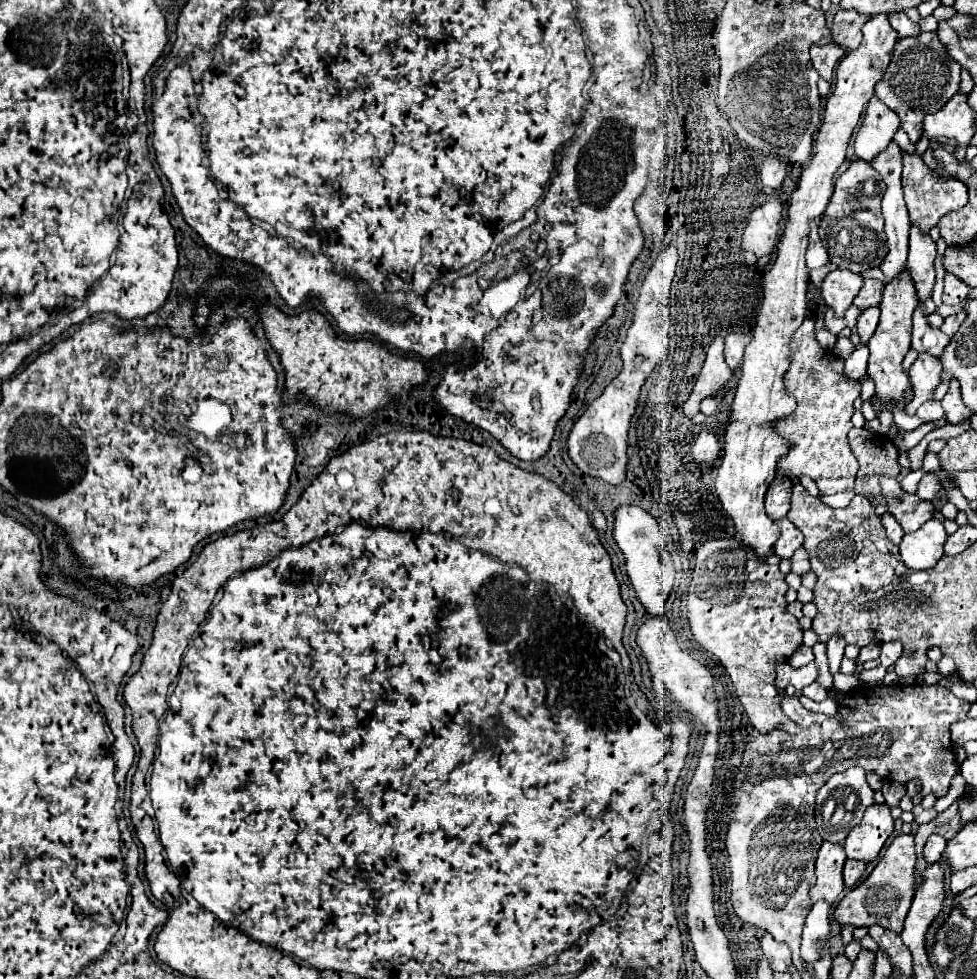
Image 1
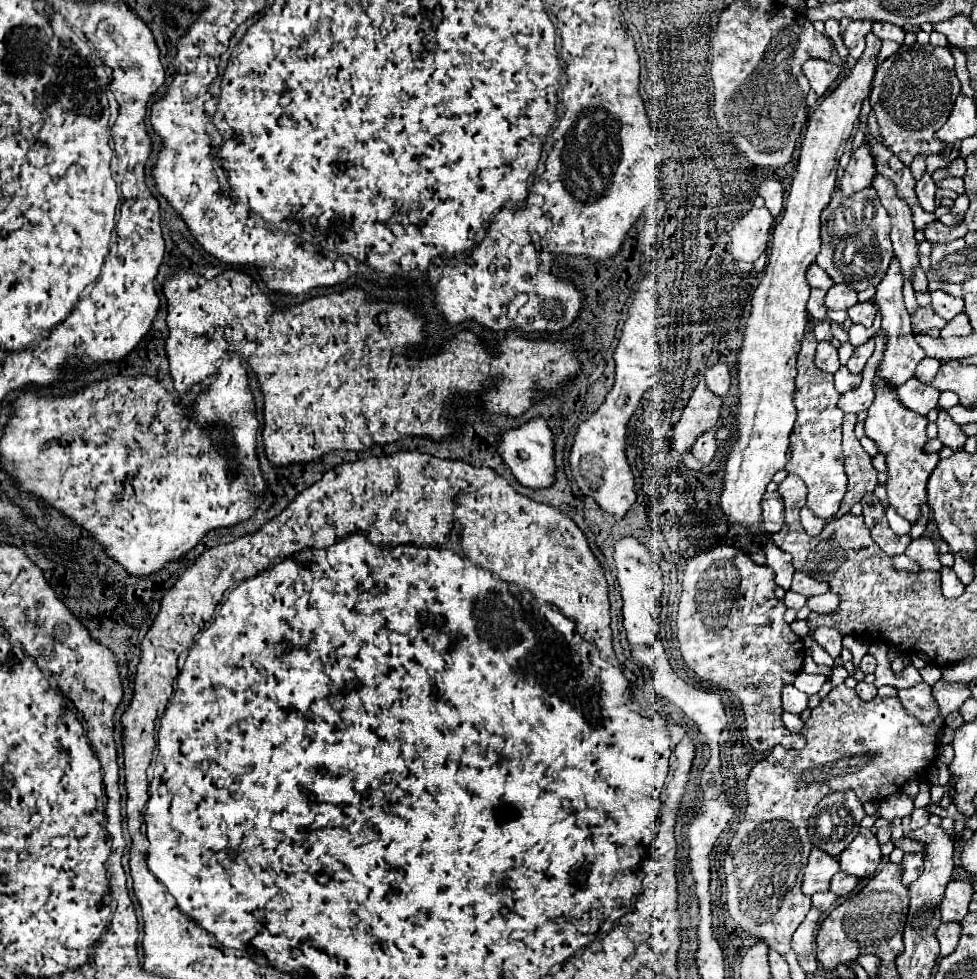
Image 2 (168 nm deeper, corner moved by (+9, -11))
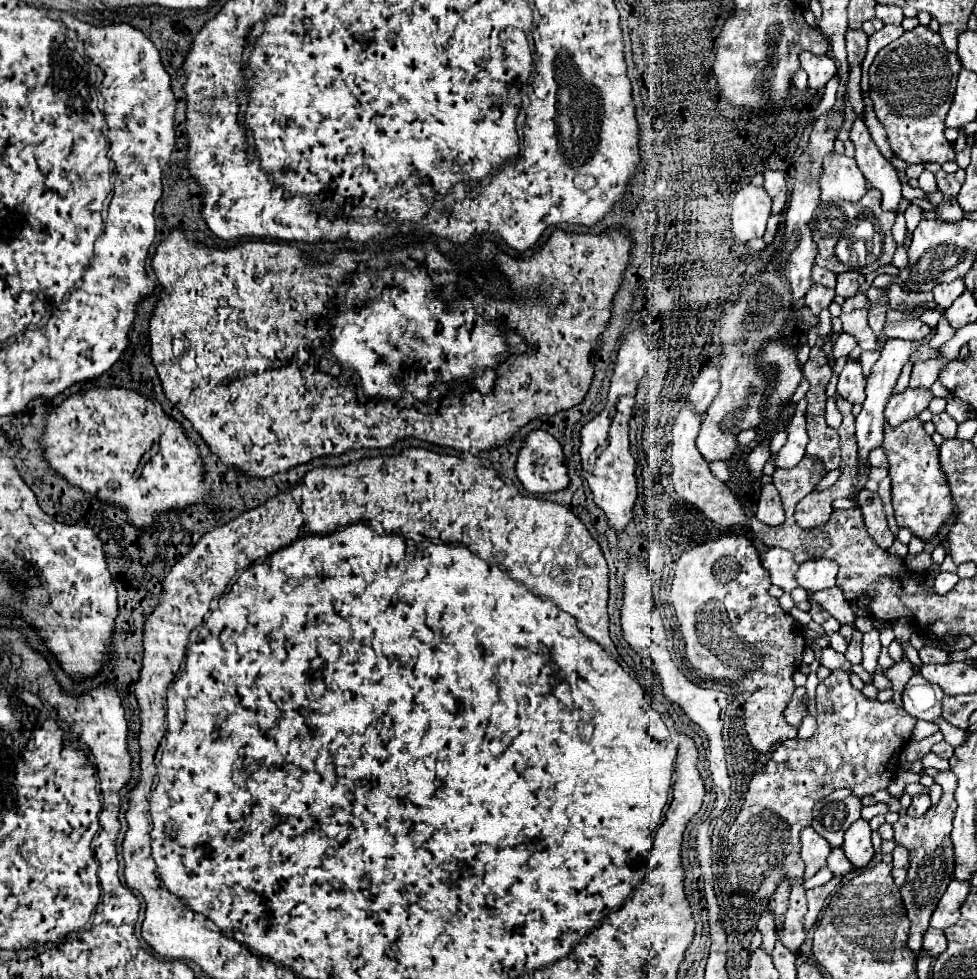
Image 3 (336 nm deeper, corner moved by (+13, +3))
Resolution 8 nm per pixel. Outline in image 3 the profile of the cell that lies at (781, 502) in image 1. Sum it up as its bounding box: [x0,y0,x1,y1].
[756,482,784,526]

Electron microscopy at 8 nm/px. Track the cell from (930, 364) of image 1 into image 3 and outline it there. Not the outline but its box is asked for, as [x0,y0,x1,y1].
[886,388,932,426]

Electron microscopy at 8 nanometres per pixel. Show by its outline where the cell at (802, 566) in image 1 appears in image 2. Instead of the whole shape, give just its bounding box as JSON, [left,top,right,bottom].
[792,572,828,598]

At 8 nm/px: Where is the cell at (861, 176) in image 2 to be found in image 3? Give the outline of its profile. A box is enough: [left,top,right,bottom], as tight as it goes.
[820,154,866,200]

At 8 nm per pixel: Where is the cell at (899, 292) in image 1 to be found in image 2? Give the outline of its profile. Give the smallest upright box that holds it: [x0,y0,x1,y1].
[866,386,940,524]

